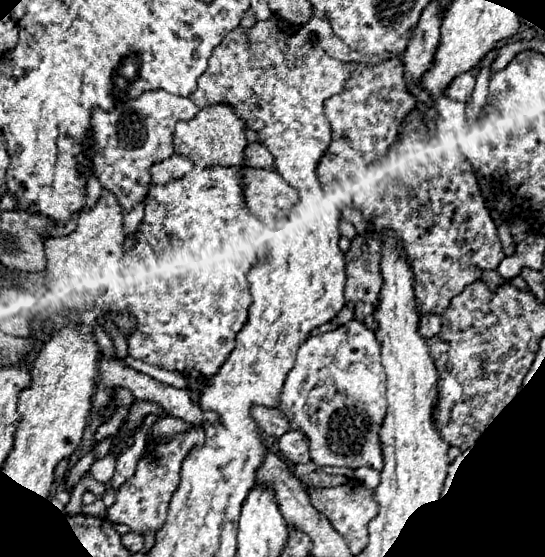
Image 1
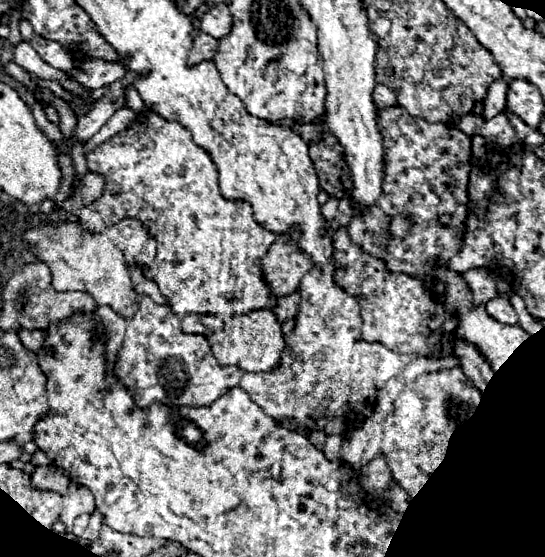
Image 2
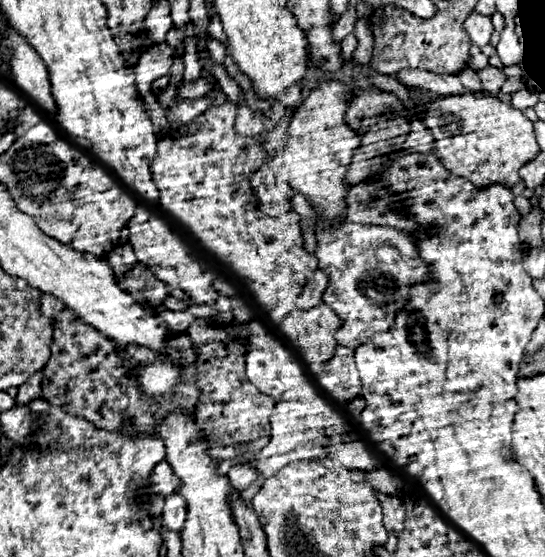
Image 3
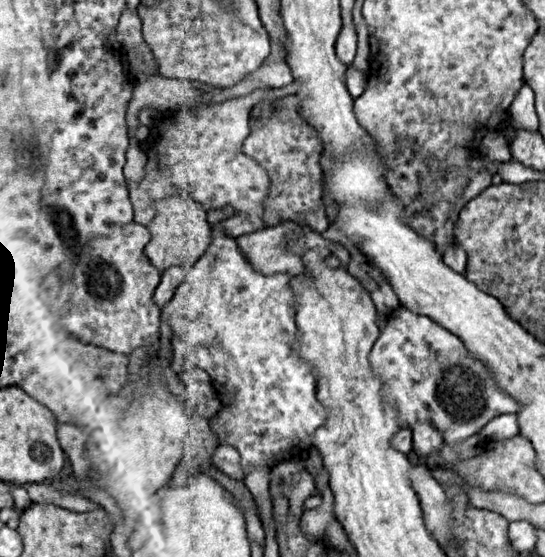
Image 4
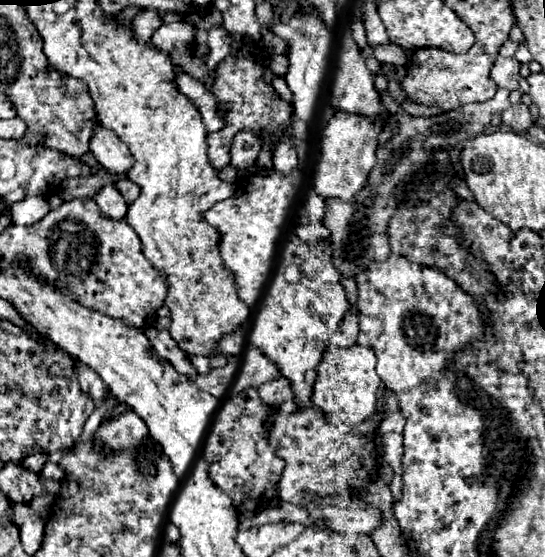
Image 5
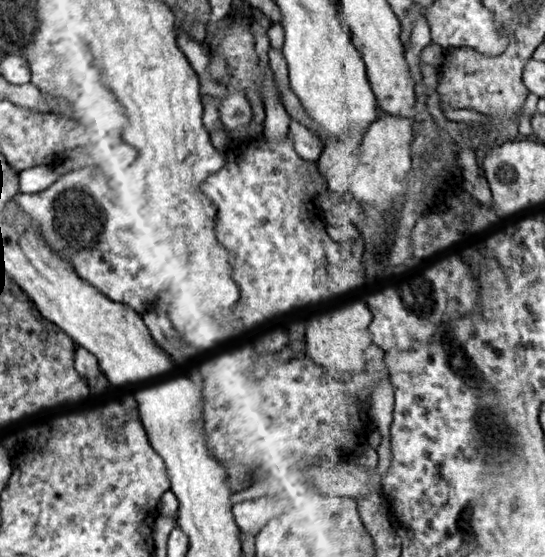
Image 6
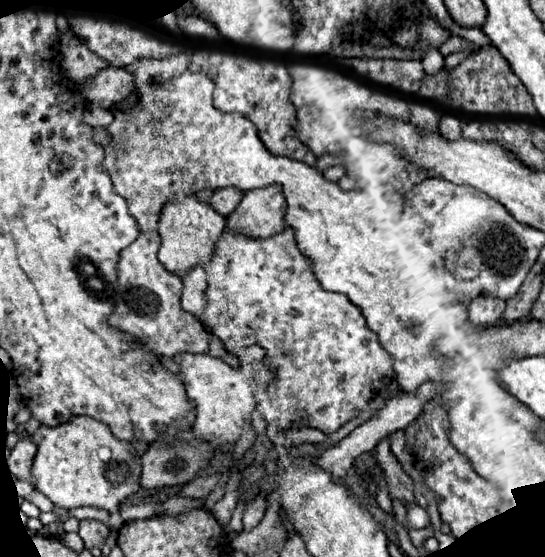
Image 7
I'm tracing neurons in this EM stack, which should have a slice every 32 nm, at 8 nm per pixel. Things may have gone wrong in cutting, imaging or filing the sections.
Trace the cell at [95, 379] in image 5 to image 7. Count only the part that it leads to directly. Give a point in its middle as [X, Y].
[449, 129]

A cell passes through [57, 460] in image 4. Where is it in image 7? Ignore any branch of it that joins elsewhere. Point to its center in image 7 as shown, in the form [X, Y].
[79, 462]

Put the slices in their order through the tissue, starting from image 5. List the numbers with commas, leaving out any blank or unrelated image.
5, 6, 4, 3, 2, 1, 7

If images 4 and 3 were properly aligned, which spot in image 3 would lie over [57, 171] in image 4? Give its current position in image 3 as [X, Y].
[431, 399]

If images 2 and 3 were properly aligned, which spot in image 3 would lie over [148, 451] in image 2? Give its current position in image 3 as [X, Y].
[454, 301]

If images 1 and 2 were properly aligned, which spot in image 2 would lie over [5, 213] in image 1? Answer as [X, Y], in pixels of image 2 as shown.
[27, 330]

